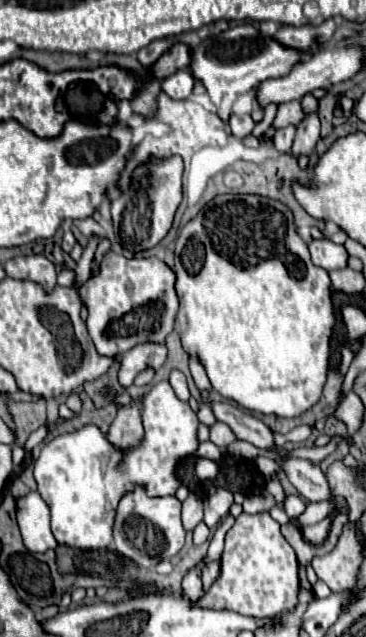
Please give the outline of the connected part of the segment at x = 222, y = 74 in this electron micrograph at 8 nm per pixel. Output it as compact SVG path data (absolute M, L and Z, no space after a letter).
M236 25L218 37L200 41L198 45L194 45L192 55L194 55L192 57L192 75L204 83L212 103L218 109L218 117L224 123L230 117L236 95L252 91L252 87L260 85L266 79L288 75L288 71L302 57L300 51L286 49L286 47L278 45L272 37L262 39L258 29L254 29L252 25Z

